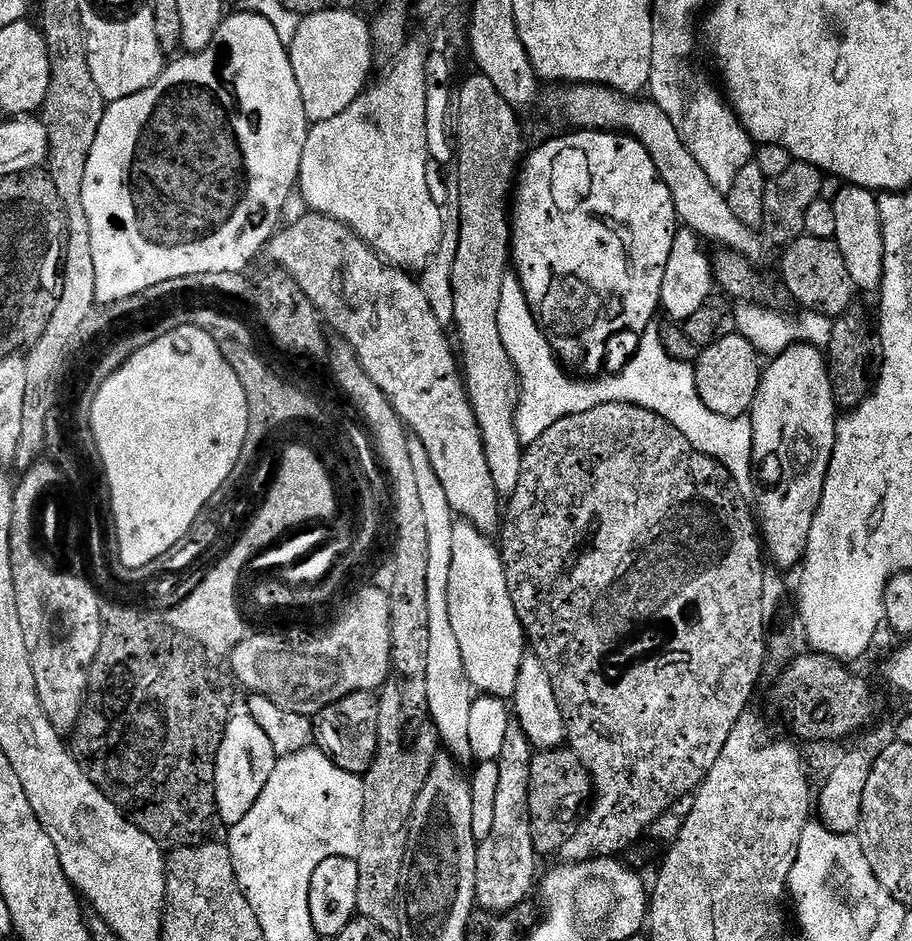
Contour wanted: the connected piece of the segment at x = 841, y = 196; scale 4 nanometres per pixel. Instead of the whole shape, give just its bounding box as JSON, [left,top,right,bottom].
[831,186,884,293]

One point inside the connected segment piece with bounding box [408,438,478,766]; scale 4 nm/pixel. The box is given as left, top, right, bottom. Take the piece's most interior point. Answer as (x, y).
(450, 696)

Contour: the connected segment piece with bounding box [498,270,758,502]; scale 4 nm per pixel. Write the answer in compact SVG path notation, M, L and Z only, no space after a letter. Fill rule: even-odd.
M515 271L504 274L502 302L498 302L498 331L502 334L502 346L510 354L510 362L516 367L520 379L520 405L516 411L518 438L524 445L538 442L554 422L570 414L582 414L610 402L637 404L670 422L703 456L719 462L736 483L742 498L749 502L758 496L758 480L752 462L752 421L748 416L726 418L714 414L696 389L696 369L691 364L678 364L671 360L662 346L659 327L649 328L639 337L636 357L617 376L601 378L577 378L560 363L552 351L546 334L538 326L528 305L522 282Z

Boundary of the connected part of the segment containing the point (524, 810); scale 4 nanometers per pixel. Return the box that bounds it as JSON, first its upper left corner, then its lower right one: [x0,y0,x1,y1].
[476,722,538,914]

